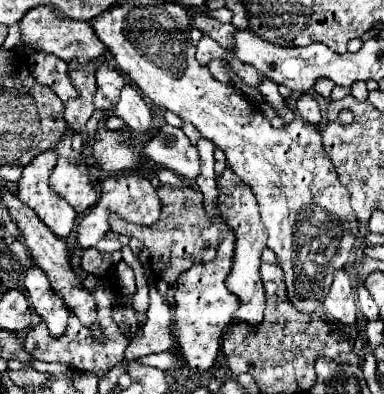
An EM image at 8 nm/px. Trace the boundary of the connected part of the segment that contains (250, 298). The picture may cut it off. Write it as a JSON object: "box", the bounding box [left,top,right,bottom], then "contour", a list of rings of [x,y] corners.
{"box":[217,166,267,326],"contour":[[[229,166],[221,172],[221,176],[217,176],[217,190],[219,190],[219,200],[217,200],[219,212],[237,236],[233,268],[231,268],[227,280],[225,280],[227,288],[235,296],[239,296],[239,300],[241,300],[241,308],[235,312],[235,320],[257,326],[263,320],[263,312],[265,312],[265,304],[267,304],[265,302],[265,288],[263,288],[263,282],[261,282],[261,276],[259,276],[259,268],[263,264],[261,252],[265,250],[267,232],[261,224],[257,200],[255,200],[255,194],[251,192],[251,186],[243,184],[243,180],[239,180],[239,176],[235,176],[235,172],[231,172]]]}

